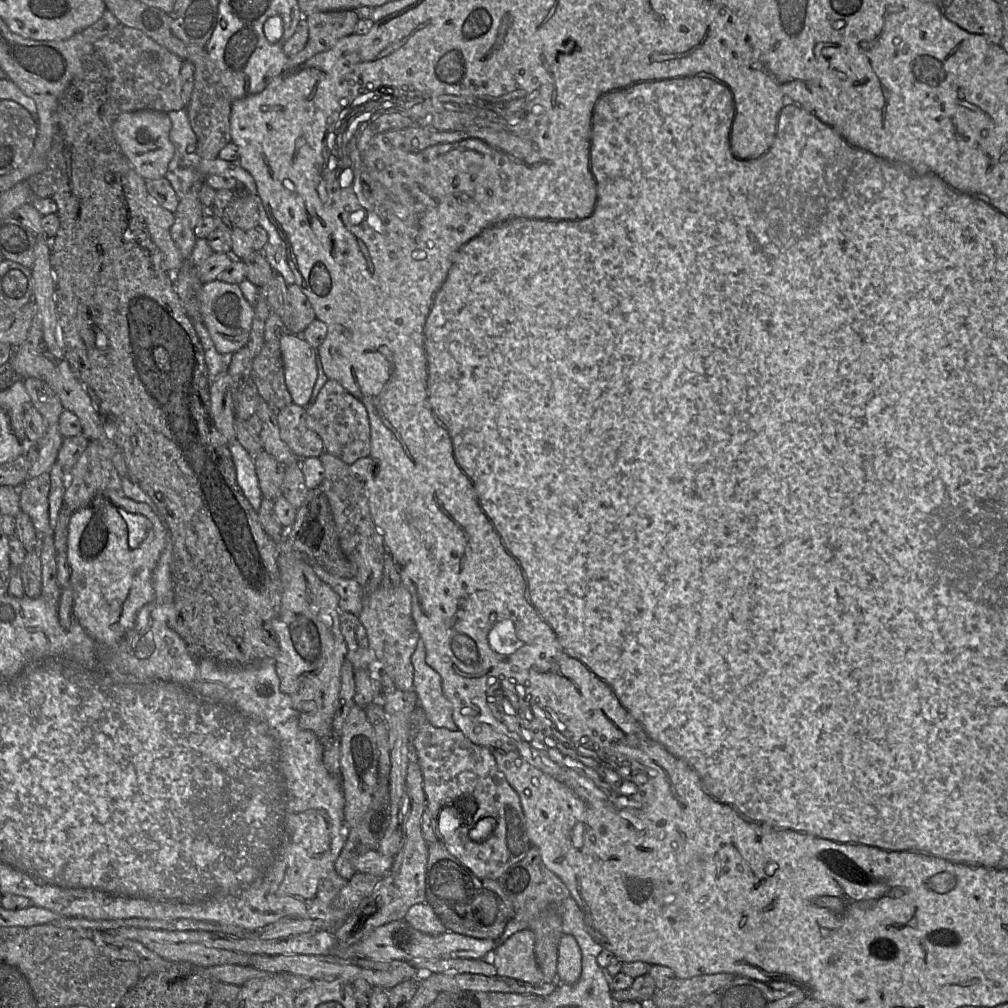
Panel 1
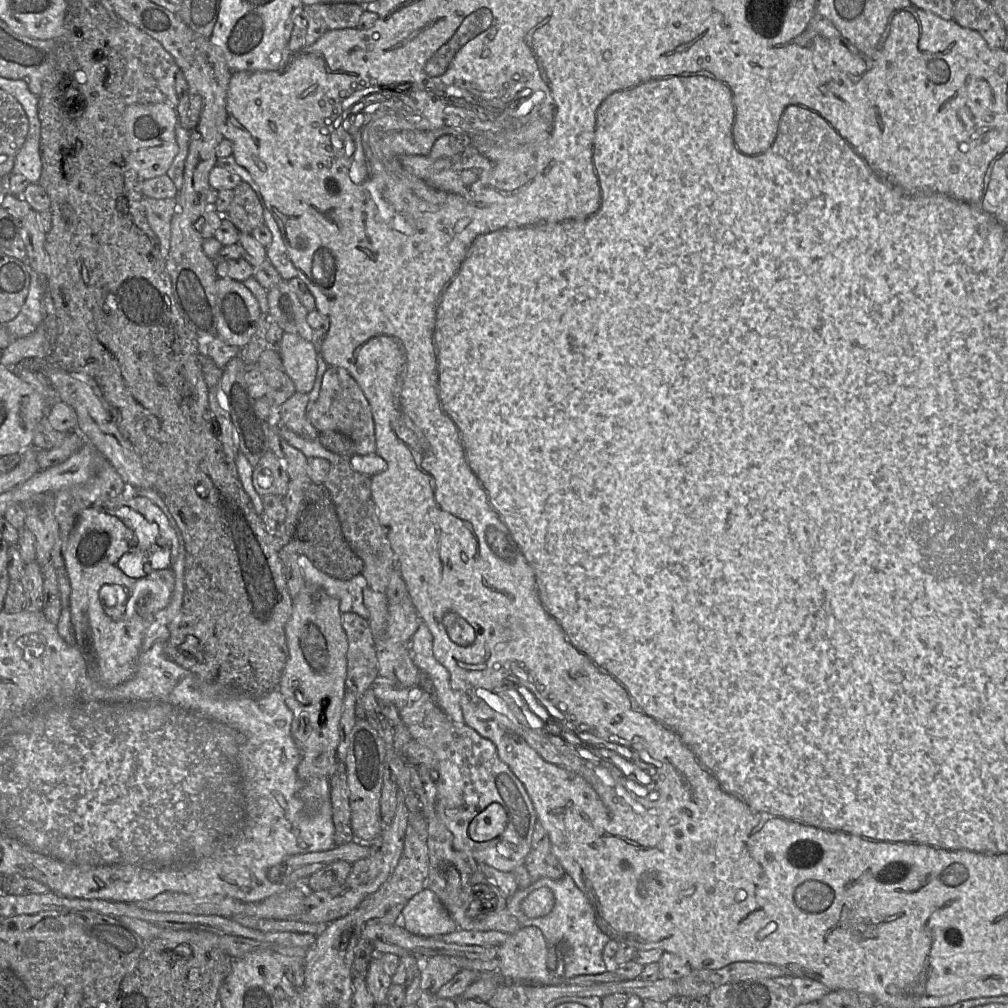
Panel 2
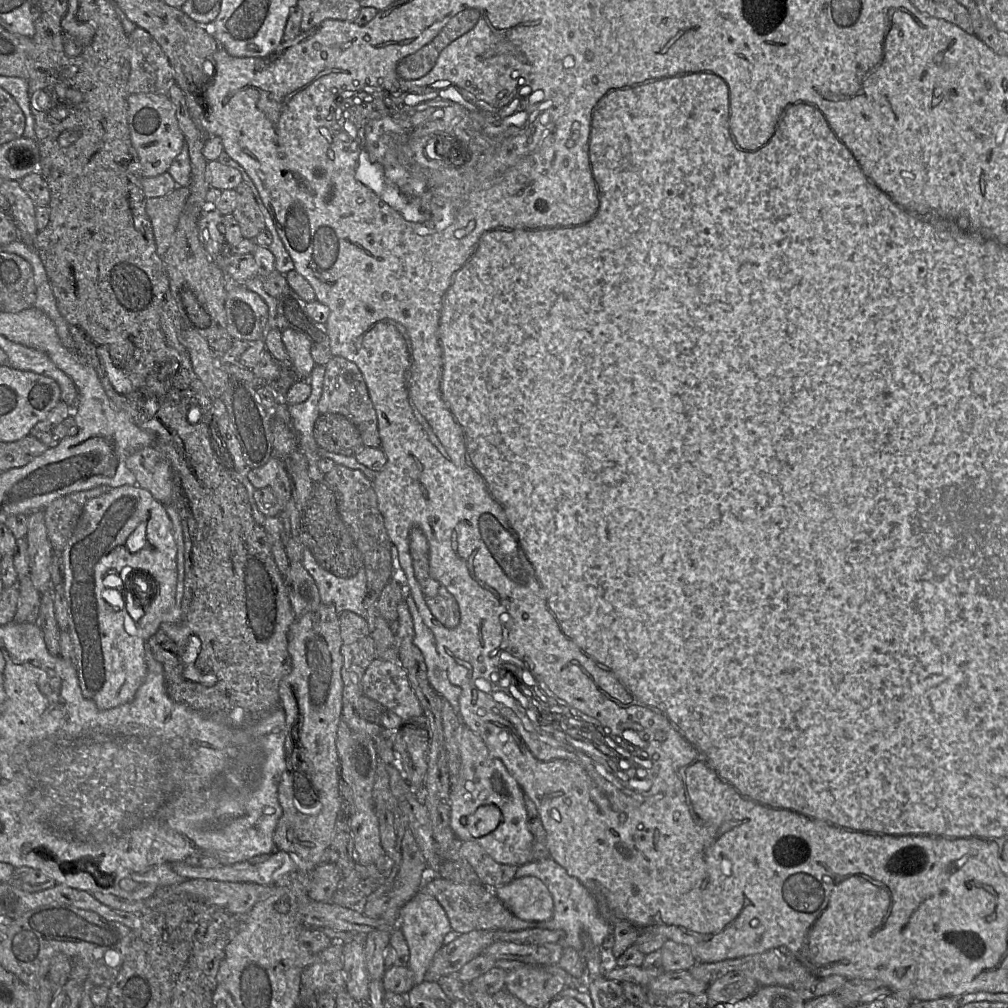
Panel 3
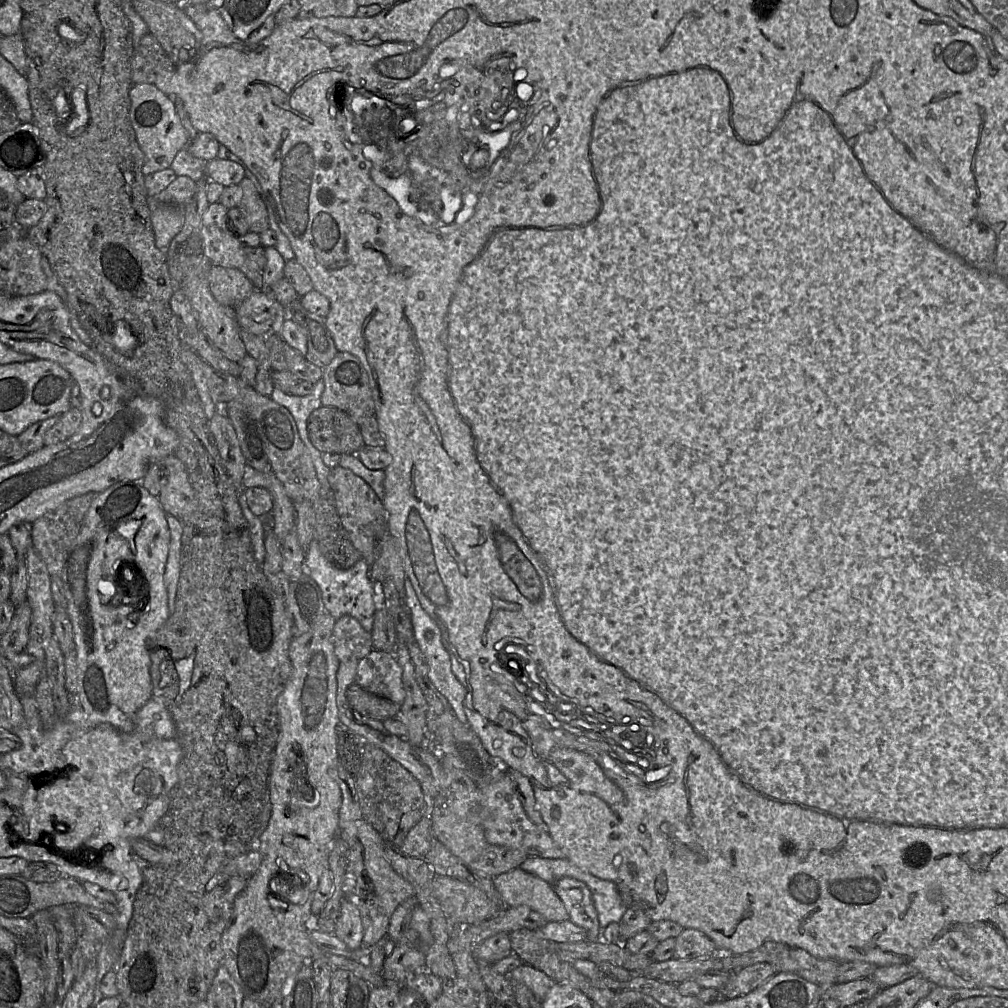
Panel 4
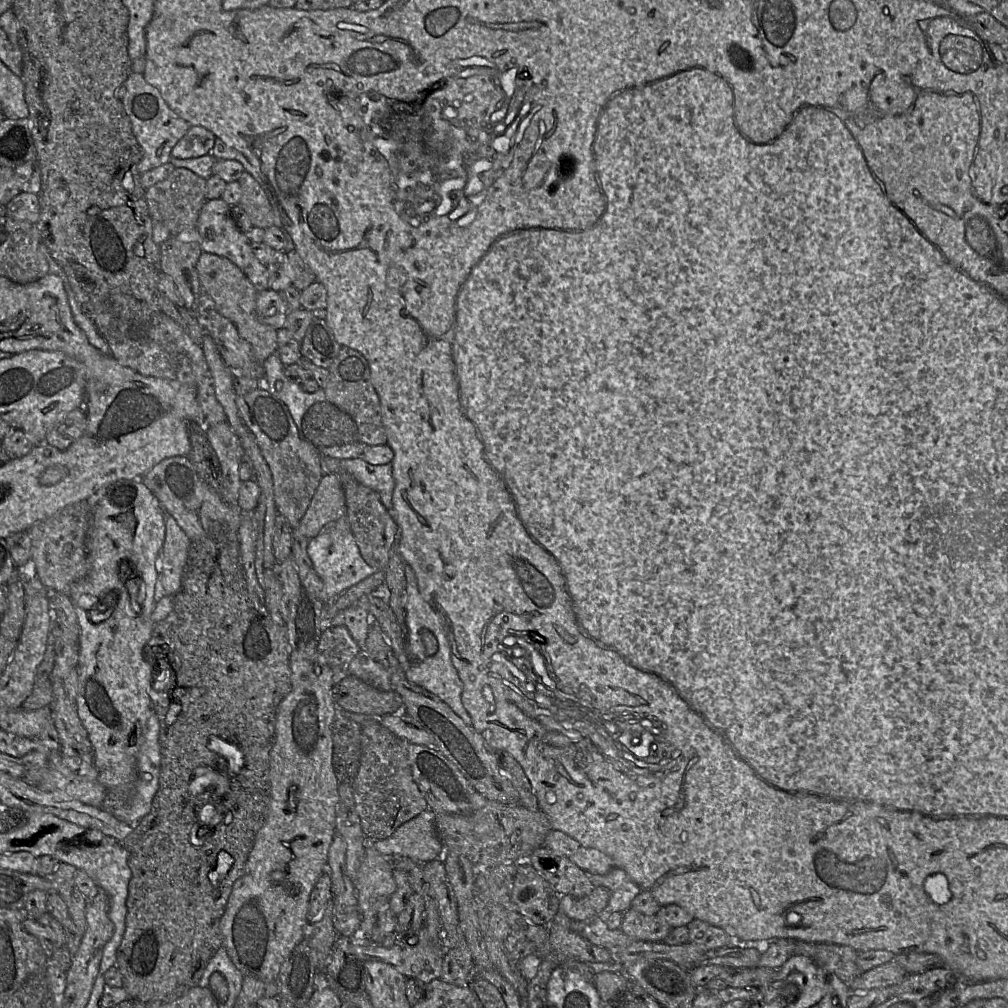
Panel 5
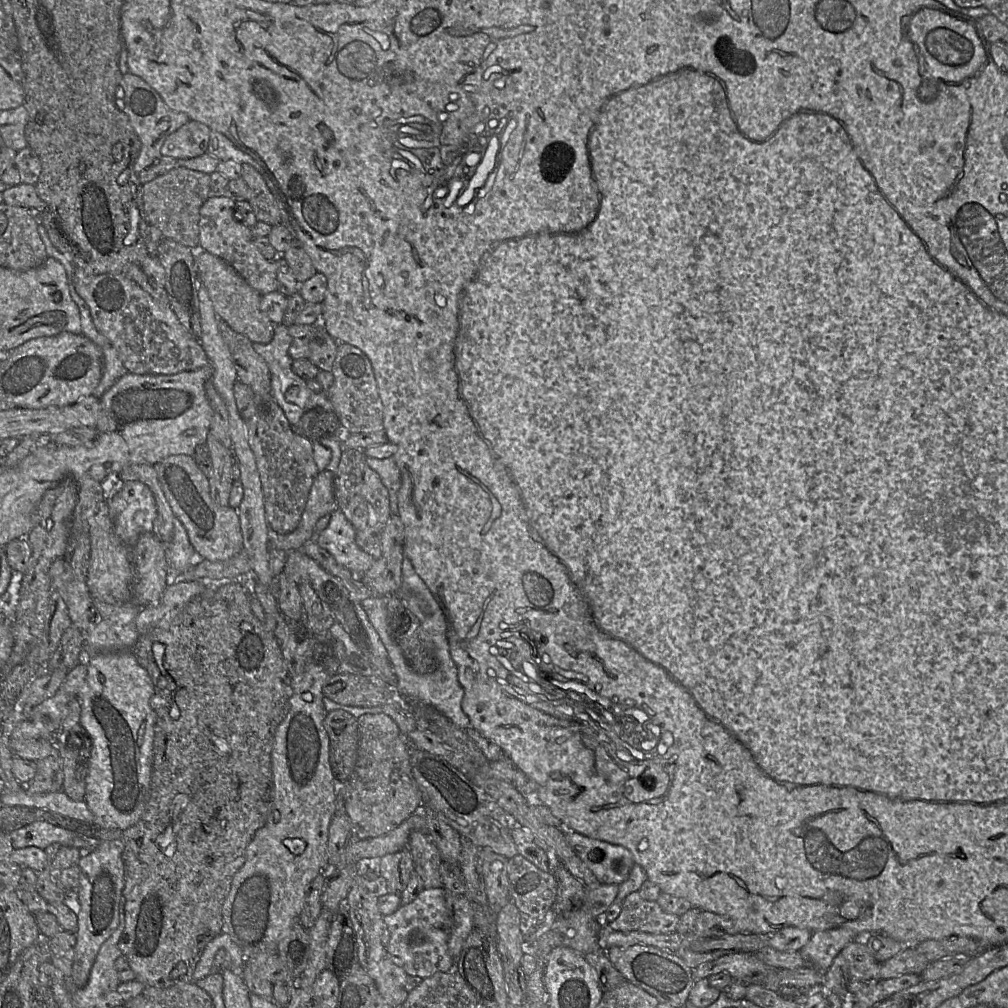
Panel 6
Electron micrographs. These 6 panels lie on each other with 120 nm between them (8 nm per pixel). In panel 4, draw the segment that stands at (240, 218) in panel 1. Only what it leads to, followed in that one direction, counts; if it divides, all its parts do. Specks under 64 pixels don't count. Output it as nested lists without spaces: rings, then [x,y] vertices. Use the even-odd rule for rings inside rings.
[[[245,176],[239,185],[241,200],[238,208],[248,224],[249,231],[260,234],[270,228],[266,204],[249,178]]]

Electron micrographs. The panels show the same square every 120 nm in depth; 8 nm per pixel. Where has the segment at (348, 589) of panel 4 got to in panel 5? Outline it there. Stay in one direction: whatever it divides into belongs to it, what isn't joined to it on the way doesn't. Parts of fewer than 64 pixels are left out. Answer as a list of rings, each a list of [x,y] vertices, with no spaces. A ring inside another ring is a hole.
[[[345,516],[325,525],[317,536],[309,539],[307,551],[316,573],[324,584],[324,590],[320,594],[323,603],[377,571],[363,559],[348,518]],[[357,602],[336,614],[331,620],[331,626],[347,627],[353,639],[364,649],[366,638],[374,621],[376,620],[370,615],[369,610]]]

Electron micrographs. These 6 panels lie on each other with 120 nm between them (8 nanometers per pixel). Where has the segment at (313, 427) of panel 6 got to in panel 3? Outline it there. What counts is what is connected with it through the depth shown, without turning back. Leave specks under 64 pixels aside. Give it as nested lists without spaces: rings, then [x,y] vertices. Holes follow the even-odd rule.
[[[338,413],[320,414],[313,433],[317,445],[328,452],[355,456],[364,447],[358,428]]]

